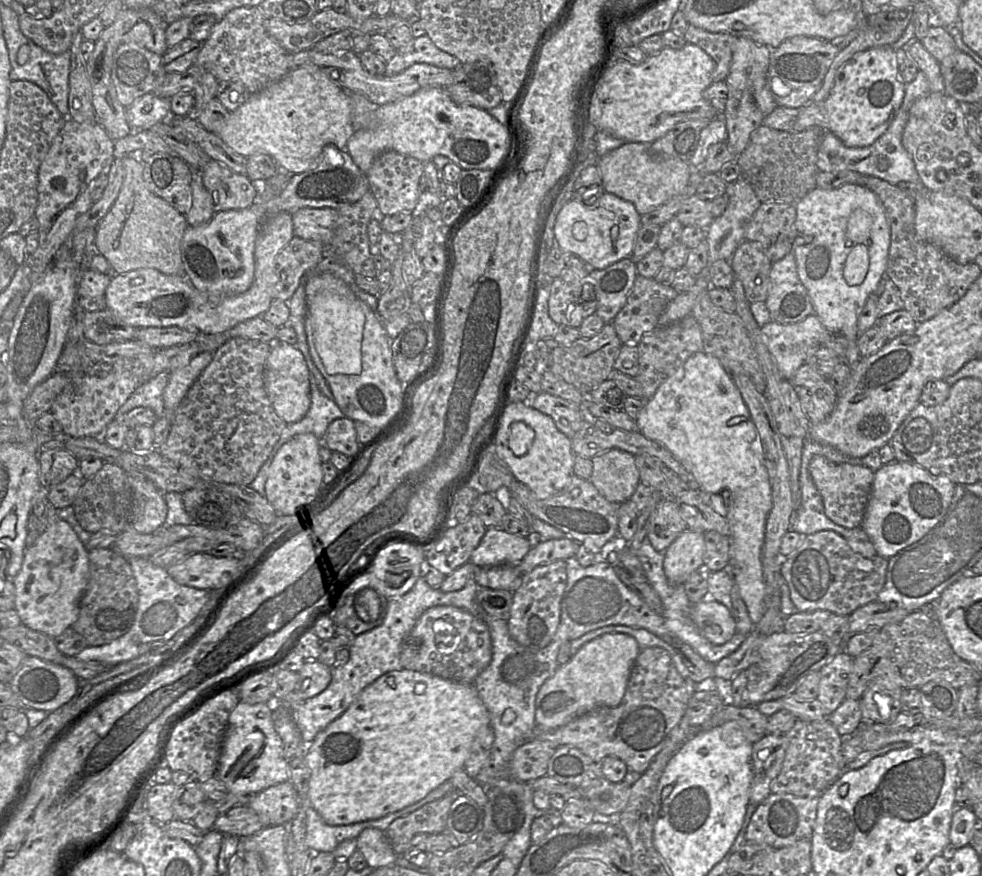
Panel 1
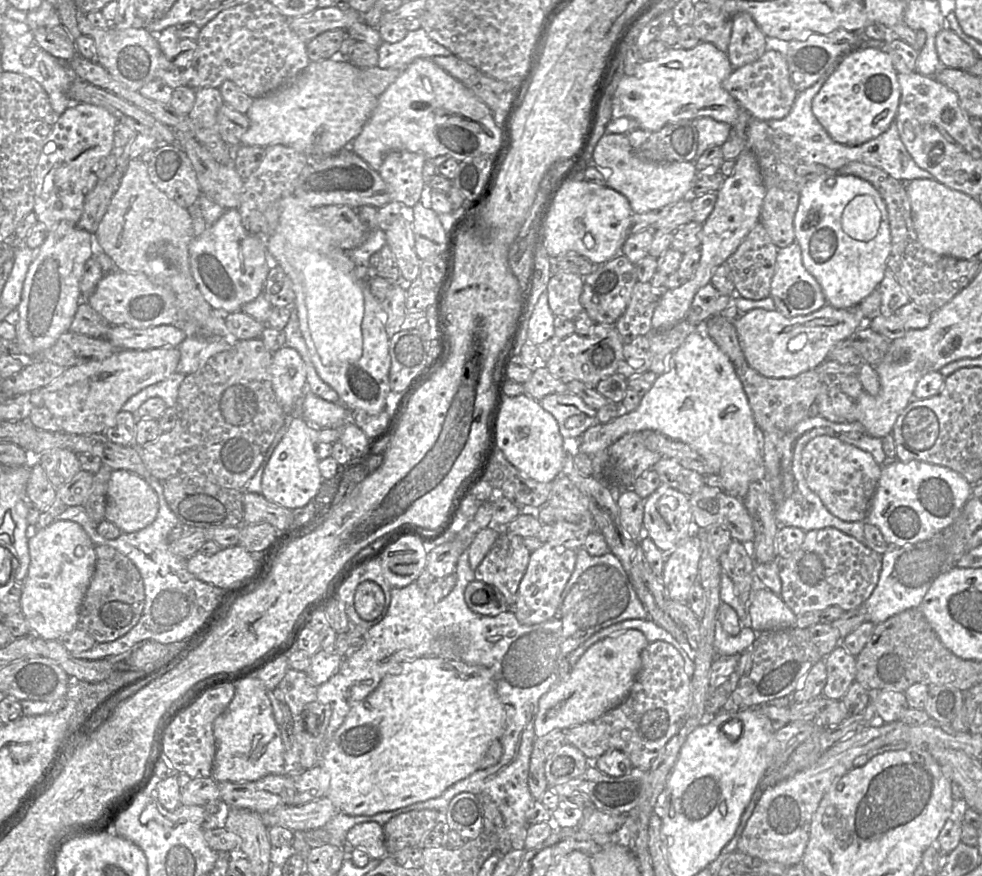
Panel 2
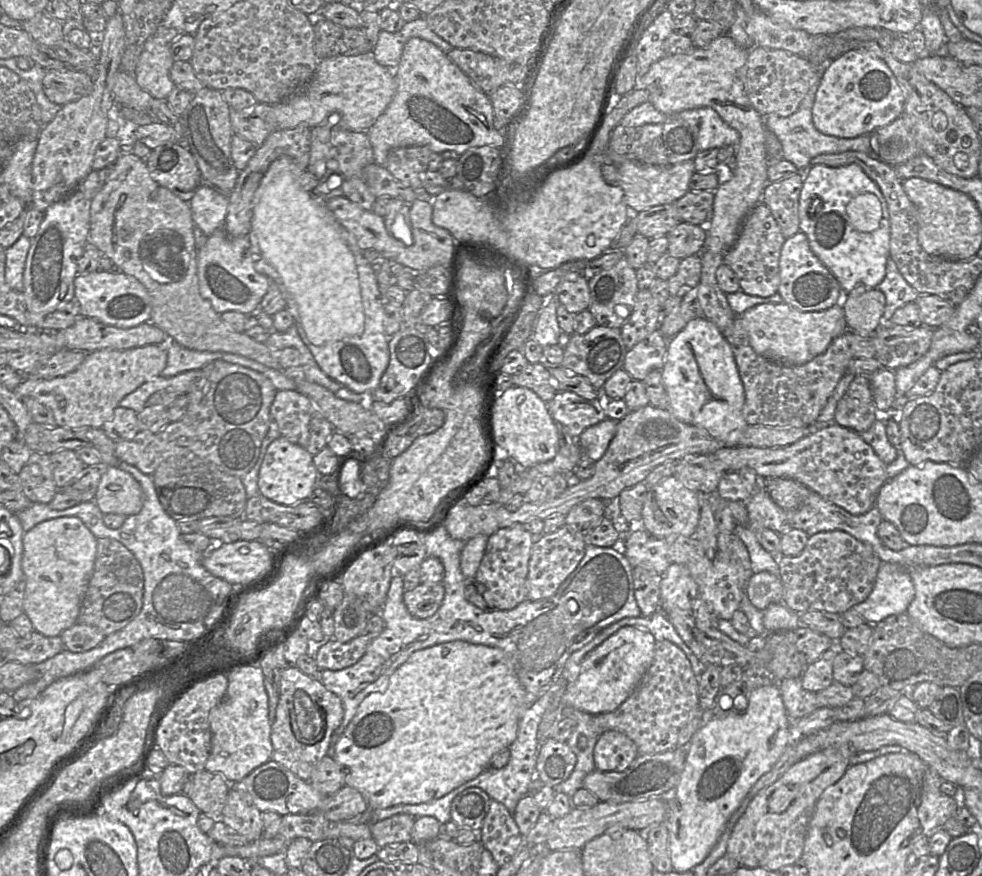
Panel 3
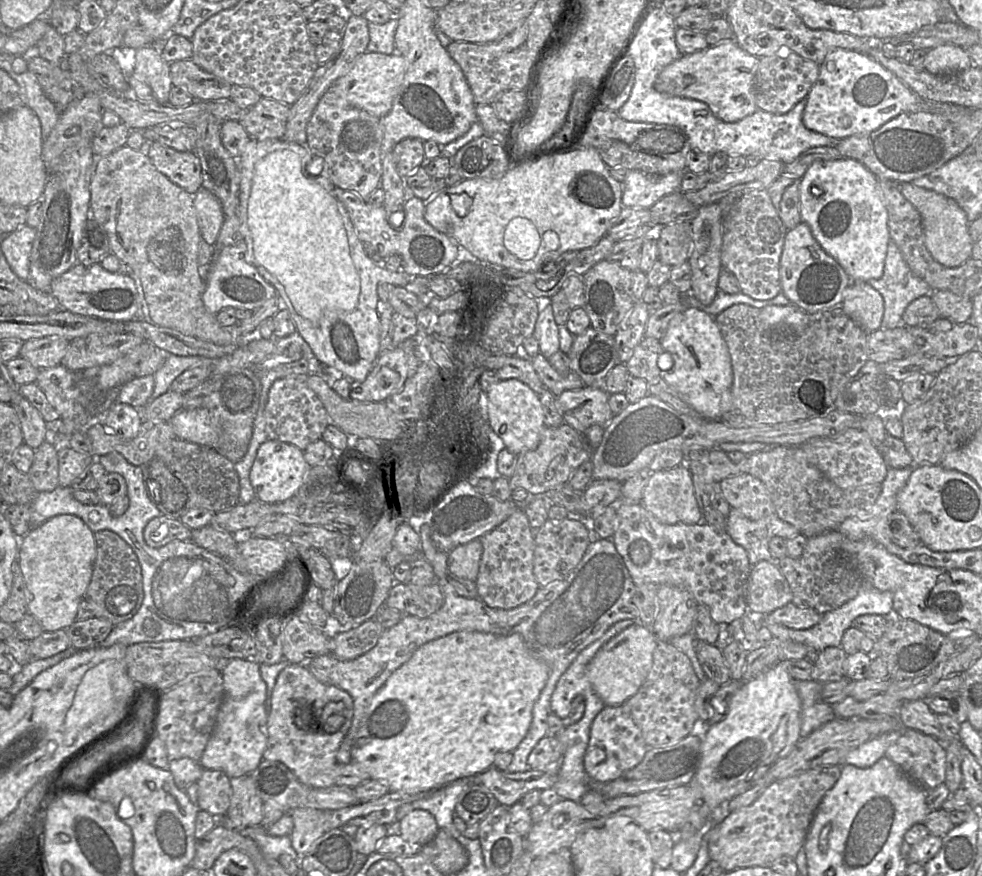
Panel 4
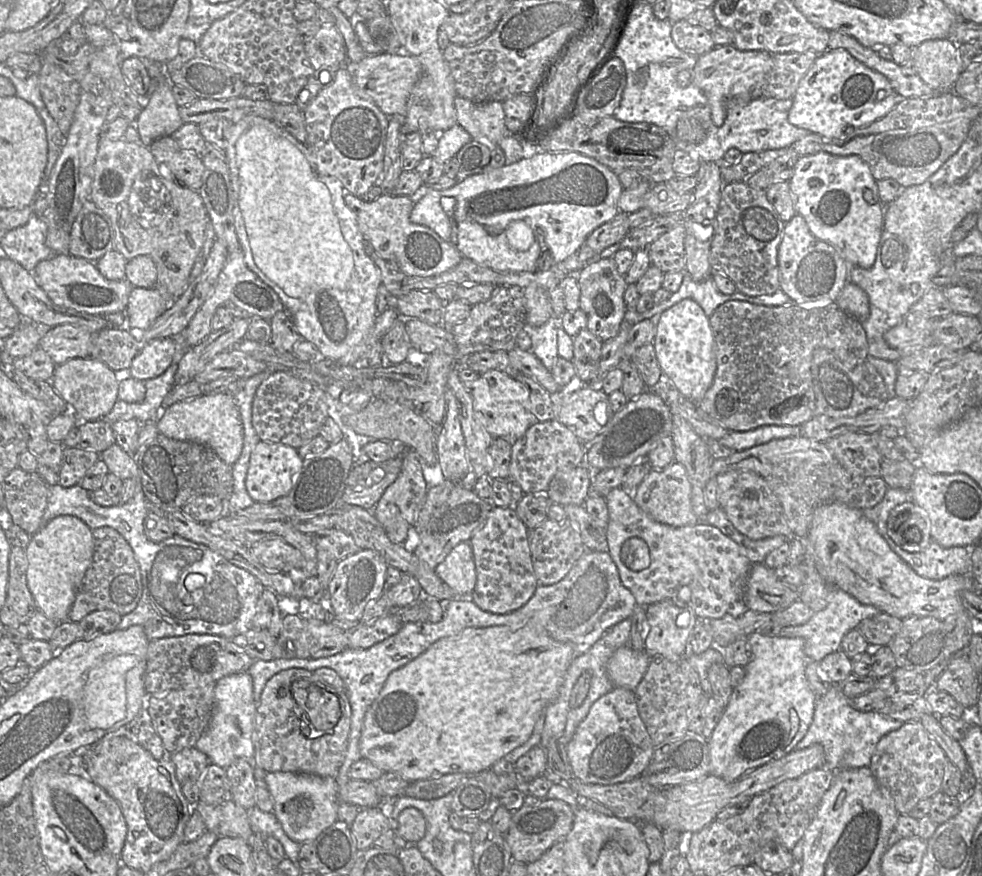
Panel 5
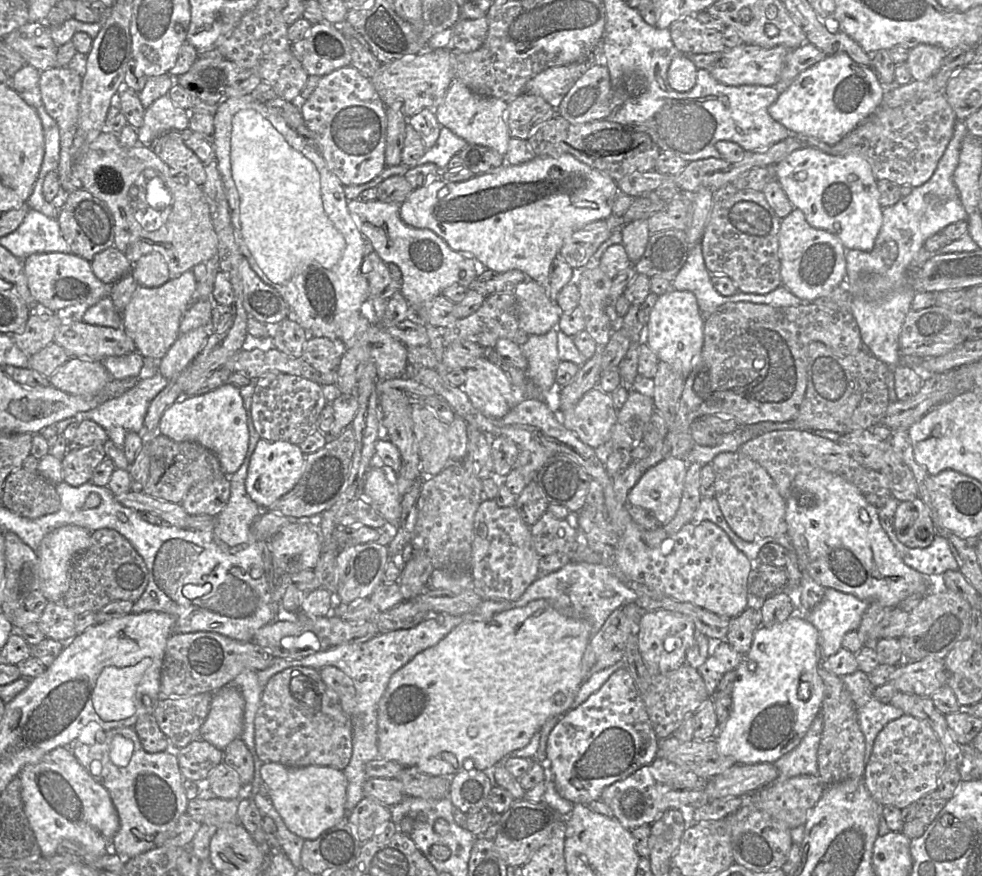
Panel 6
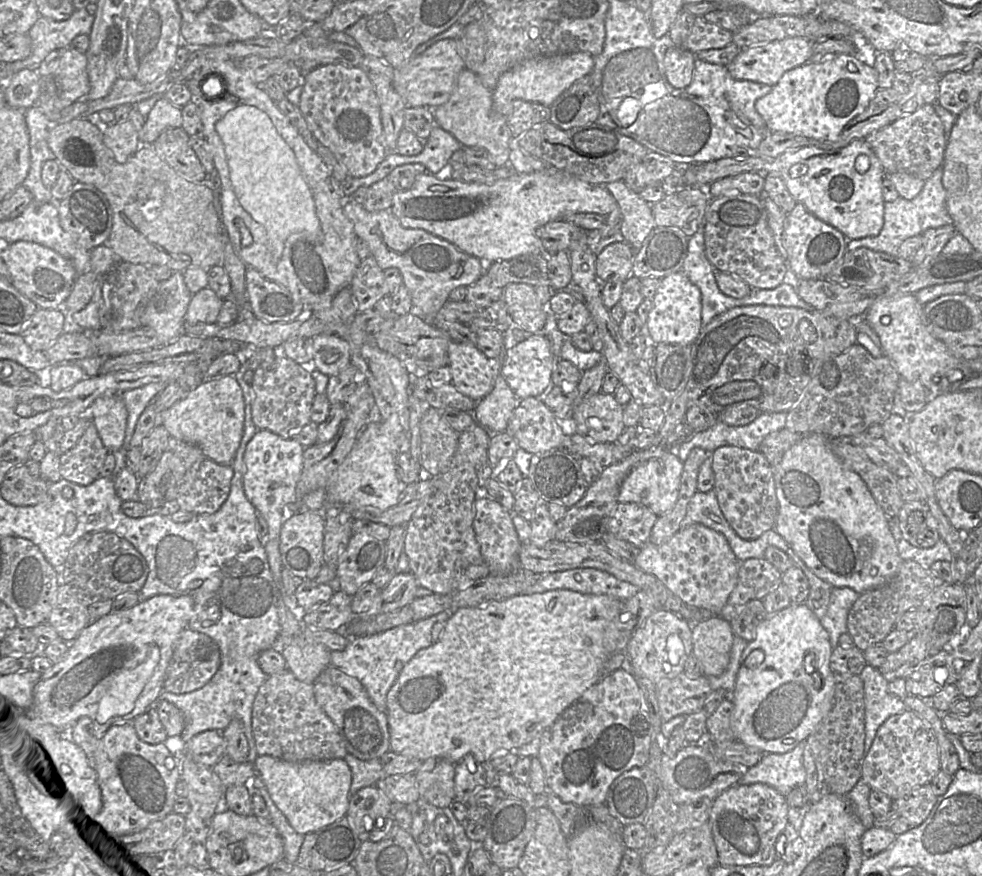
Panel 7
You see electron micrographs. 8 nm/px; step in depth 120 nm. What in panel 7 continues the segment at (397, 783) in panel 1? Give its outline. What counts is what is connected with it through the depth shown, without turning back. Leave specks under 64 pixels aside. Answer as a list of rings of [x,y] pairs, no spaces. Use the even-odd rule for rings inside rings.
[[[559,589],[543,593],[521,594],[480,606],[454,609],[445,622],[441,639],[427,648],[420,649],[414,655],[404,666],[387,694],[386,714],[390,733],[390,751],[422,762],[429,758],[439,757],[454,764],[458,764],[465,755],[472,754],[477,762],[485,764],[498,753],[510,752],[529,743],[537,735],[541,735],[550,728],[569,706],[602,678],[604,665],[609,658],[603,646],[604,632],[622,606],[622,601],[609,595],[583,594]]]

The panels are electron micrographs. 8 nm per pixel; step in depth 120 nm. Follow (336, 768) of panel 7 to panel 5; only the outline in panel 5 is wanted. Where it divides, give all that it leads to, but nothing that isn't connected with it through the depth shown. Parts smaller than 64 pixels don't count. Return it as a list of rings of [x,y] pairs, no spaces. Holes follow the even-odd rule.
[[[278,771],[267,772],[264,782],[273,798],[273,813],[293,841],[299,844],[313,841],[338,820],[339,786],[335,778]]]

